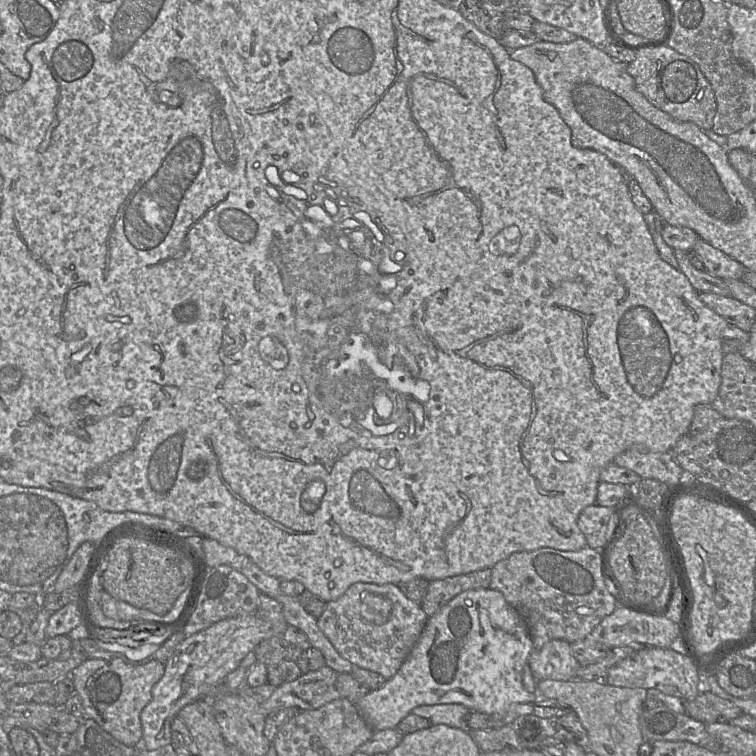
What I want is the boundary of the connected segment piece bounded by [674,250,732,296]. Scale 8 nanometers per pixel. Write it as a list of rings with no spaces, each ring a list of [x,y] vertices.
[[[674,250],[679,264],[679,270],[689,279],[691,285],[698,292],[710,292],[723,296],[732,296],[726,282],[706,270],[696,269],[688,259],[686,252]]]

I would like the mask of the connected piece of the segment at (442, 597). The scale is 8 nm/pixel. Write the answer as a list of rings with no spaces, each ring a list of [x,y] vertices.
[[[487,568],[467,574],[430,581],[421,607],[430,618],[437,614],[458,594],[472,589],[489,588],[491,574],[492,570]]]

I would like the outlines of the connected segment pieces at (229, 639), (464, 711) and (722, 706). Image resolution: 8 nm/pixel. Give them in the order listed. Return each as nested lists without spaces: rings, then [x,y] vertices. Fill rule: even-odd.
[[[246,614],[214,623],[207,629],[185,637],[165,663],[163,677],[152,688],[152,699],[140,720],[147,750],[171,744],[171,722],[180,710],[197,700],[211,698],[225,678],[240,666],[243,658],[271,633],[270,624],[258,614]]]
[[[463,704],[422,705],[414,708],[412,712],[430,720],[432,725],[445,724],[466,732],[472,730],[467,723],[471,710]]]
[[[702,690],[695,698],[683,701],[686,714],[704,724],[730,722],[743,714],[734,703],[709,690]]]

